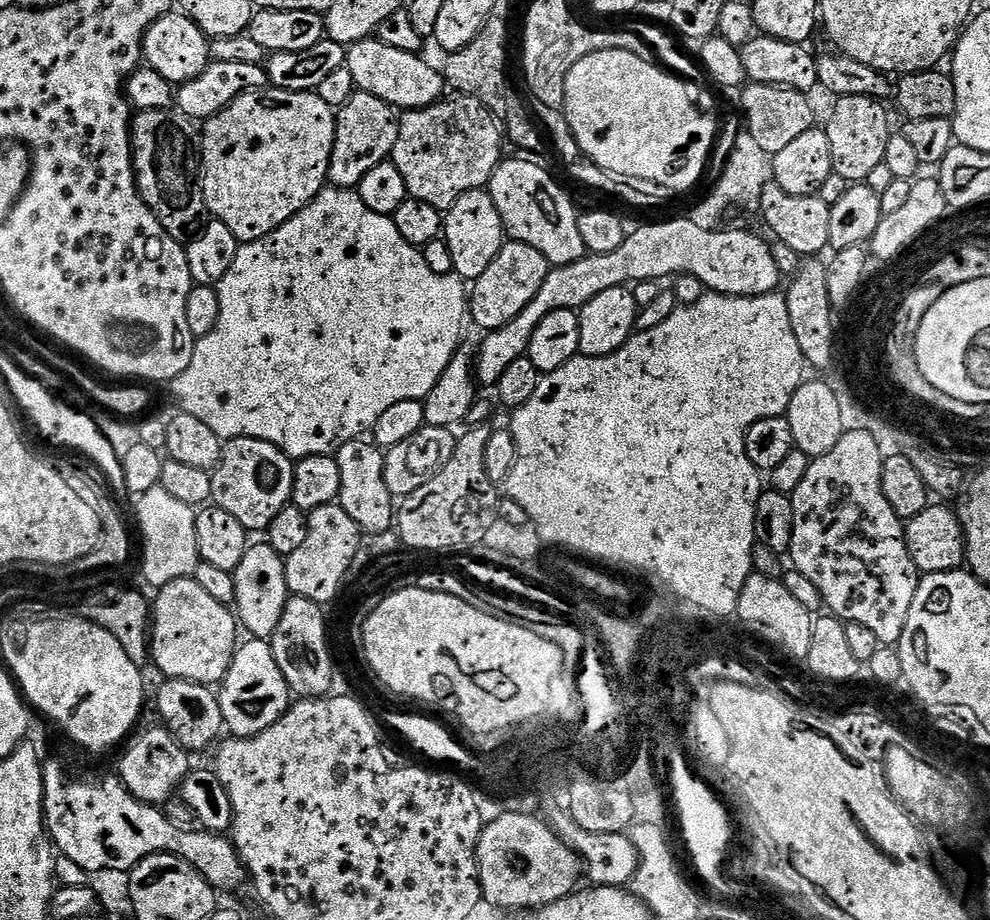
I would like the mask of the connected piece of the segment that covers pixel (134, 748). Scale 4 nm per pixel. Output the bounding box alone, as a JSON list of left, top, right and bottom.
[118,726,190,806]

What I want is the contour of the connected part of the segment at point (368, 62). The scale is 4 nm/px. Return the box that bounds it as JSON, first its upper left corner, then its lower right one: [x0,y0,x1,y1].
[345,38,446,112]

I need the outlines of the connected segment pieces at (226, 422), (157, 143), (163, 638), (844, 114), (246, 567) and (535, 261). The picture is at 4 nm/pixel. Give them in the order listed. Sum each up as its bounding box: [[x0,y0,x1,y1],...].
[[170,186,466,461],[130,108,206,240],[150,578,238,685],[826,97,890,182],[234,542,289,638],[470,242,550,330]]

